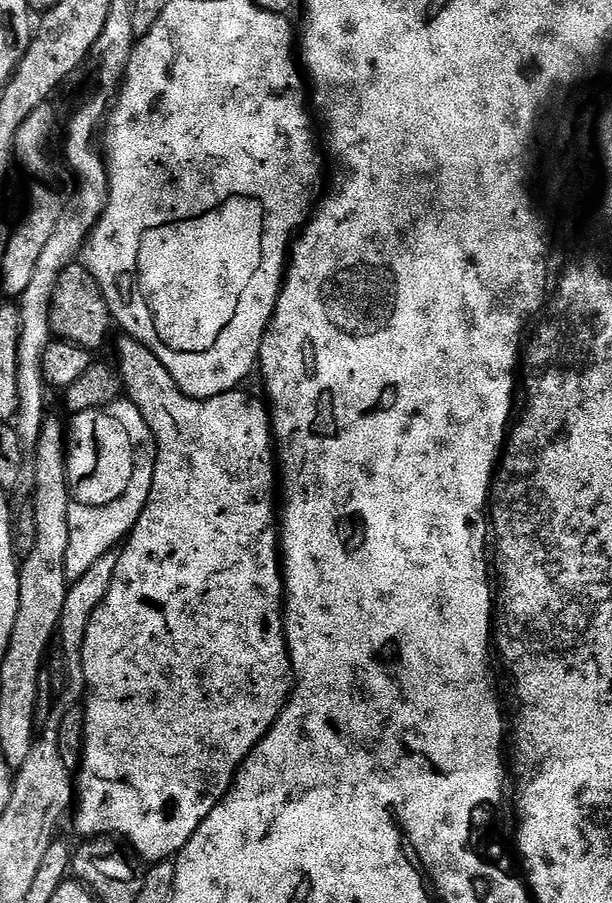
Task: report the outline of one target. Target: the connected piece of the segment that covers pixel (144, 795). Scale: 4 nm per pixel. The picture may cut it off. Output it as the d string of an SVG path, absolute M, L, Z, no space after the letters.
M127 334L121 337L116 344L115 363L124 380L127 399L140 411L156 439L156 469L146 506L119 549L113 584L86 627L82 645L82 668L85 670L87 688L86 703L82 708L84 750L80 753L78 771L74 776L74 816L76 812L76 828L81 832L81 837L125 836L132 843L131 851L141 861L159 862L181 852L210 810L214 810L216 803L232 789L240 764L272 729L281 710L288 704L294 677L292 658L288 653L288 637L284 632L286 597L278 531L278 456L274 451L272 417L265 401L261 397L260 401L245 390L218 394L209 400L195 400L177 386L170 370L162 366L160 359L141 340Z

